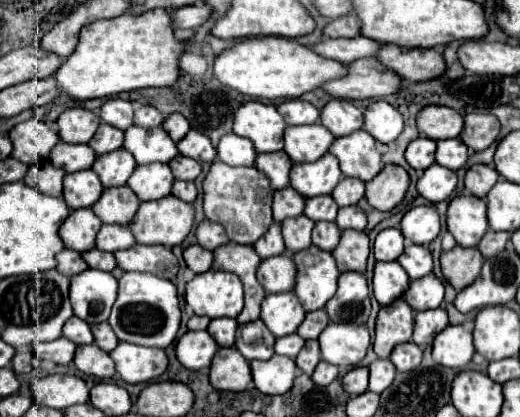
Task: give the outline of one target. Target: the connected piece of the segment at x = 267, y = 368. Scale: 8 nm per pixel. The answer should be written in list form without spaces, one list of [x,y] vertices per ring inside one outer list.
[[[274,354],[270,360],[250,362],[252,380],[262,394],[284,394],[292,388],[296,376],[296,362],[286,356]]]

